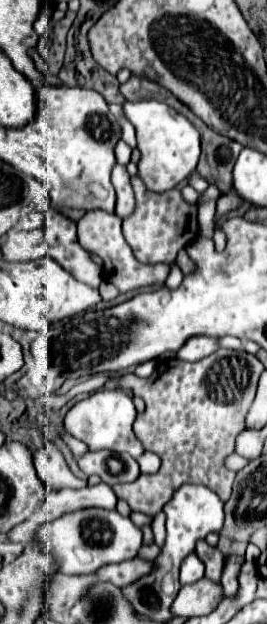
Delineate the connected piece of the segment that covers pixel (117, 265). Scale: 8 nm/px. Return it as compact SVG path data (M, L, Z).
M94 209L88 211L80 221L78 221L78 241L92 253L96 253L98 257L102 257L104 261L104 275L110 283L114 283L120 293L132 291L132 289L140 289L140 287L148 287L148 285L162 285L170 273L170 265L168 263L156 263L156 265L144 265L138 263L138 259L134 257L134 253L130 251L128 243L124 241L122 235L122 219L116 213L108 213L102 209Z

